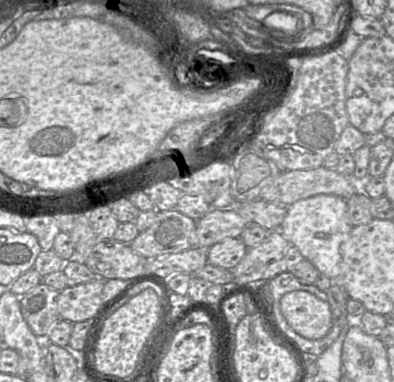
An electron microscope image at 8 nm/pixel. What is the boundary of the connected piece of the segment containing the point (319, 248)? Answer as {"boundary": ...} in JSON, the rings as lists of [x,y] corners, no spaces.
{"boundary":[[[319,194],[301,199],[288,206],[279,230],[290,243],[311,262],[320,274],[337,281],[341,277],[340,246],[352,226],[348,222],[346,199],[335,195]]]}

